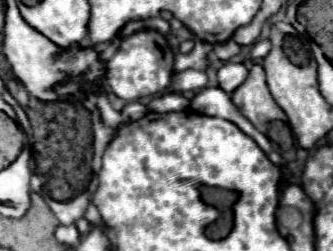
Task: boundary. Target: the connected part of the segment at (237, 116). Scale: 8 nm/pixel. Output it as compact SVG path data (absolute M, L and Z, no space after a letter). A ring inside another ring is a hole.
M221 88L220 90L201 91L191 100L190 108L203 115L229 119L231 123L239 125L239 129L243 129L265 153L271 151L271 141L269 141L263 133L259 133L259 131L239 113L239 109L235 109L231 97Z

